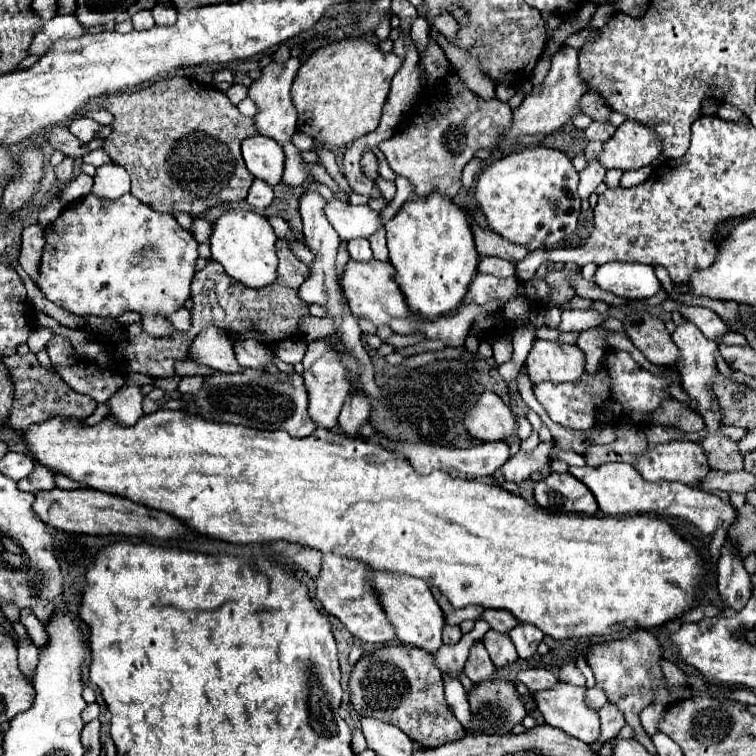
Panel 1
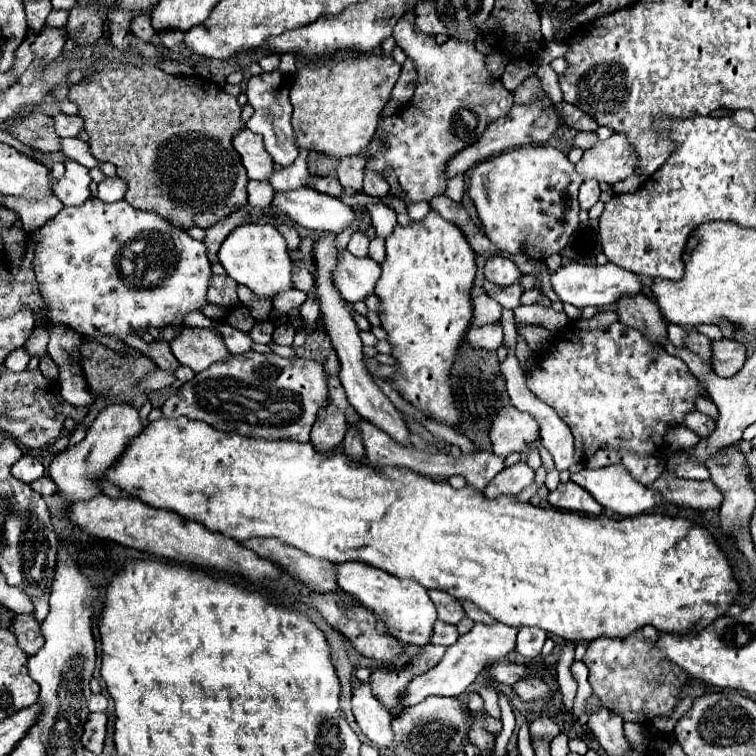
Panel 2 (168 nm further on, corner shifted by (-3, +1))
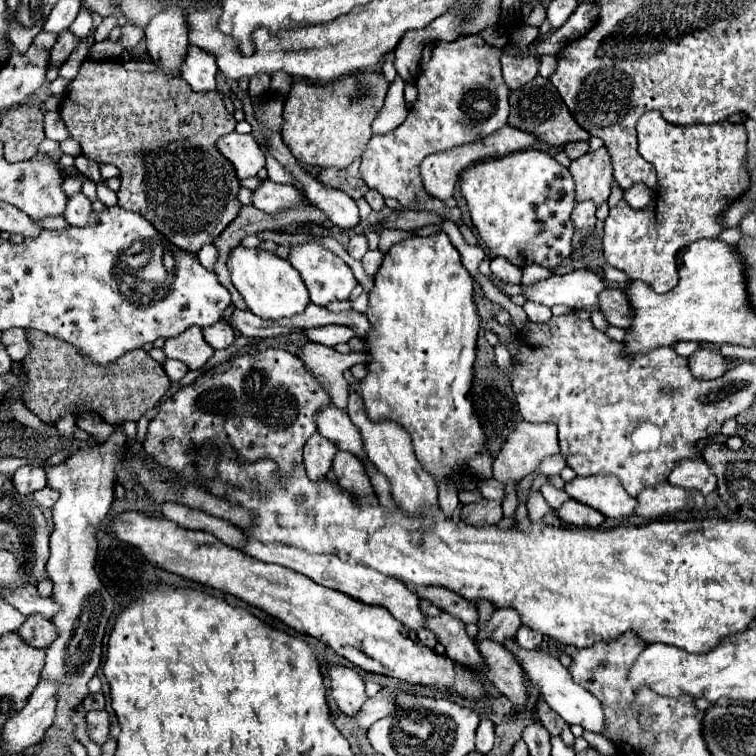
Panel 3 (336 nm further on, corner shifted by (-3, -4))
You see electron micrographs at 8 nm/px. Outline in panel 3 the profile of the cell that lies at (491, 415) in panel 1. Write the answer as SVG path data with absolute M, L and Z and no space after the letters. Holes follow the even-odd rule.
M522 422L518 424L512 434L506 438L506 442L502 444L500 454L494 458L494 478L498 482L518 482L522 480L526 474L532 474L538 470L540 462L548 456L558 454L558 436L556 436L556 428L554 424L530 424L530 422Z

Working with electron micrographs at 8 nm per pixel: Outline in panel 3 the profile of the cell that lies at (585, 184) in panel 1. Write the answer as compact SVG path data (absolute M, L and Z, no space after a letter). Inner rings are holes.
M590 200L576 204L576 208L574 208L572 214L570 214L570 220L572 220L574 230L578 232L578 230L584 230L584 228L592 228L592 226L596 224L594 212L596 212L596 206L594 206L594 202L590 202Z

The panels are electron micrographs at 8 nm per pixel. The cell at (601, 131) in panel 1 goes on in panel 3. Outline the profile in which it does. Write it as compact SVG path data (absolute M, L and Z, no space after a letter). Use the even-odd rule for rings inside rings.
M570 142L564 146L564 150L570 160L576 160L588 152L588 142Z

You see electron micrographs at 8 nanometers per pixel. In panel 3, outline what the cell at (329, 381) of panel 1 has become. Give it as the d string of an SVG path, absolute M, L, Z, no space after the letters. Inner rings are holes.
M318 432L310 436L310 440L304 446L304 468L308 478L310 480L326 478L336 452L338 448L330 440L322 438Z

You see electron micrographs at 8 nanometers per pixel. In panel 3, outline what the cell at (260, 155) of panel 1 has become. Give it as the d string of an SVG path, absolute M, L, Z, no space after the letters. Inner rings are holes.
M230 132L218 138L216 148L218 152L222 152L222 156L226 156L234 164L236 176L240 180L256 176L258 170L264 168L264 154L252 134Z

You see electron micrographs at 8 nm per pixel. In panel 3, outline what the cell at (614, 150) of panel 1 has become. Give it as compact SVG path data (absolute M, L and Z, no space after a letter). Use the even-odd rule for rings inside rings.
M598 148L574 160L570 164L570 174L576 182L576 202L594 200L596 206L602 206L608 200L614 176L606 148Z

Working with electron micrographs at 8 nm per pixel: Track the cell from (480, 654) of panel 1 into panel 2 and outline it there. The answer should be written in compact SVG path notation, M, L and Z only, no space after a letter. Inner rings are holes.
M484 681L484 683L480 685L478 693L480 693L480 697L484 699L484 709L486 709L486 713L488 713L488 715L492 715L492 717L496 717L496 719L500 719L498 695L496 695L496 691L492 689L492 685L490 685L488 681Z

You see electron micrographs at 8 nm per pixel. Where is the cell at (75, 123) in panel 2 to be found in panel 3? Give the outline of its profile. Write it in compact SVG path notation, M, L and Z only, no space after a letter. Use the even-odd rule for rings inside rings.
M46 112L44 114L44 134L46 134L46 138L56 140L56 142L62 142L70 136L66 126L62 124L58 112Z

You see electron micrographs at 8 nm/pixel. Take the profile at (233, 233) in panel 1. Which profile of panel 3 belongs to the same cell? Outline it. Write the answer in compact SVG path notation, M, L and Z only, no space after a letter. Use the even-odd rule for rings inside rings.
M236 246L228 258L228 268L232 274L232 284L242 294L244 302L248 304L248 310L260 318L268 318L268 320L290 318L304 312L306 306L310 304L308 290L298 270L272 252Z

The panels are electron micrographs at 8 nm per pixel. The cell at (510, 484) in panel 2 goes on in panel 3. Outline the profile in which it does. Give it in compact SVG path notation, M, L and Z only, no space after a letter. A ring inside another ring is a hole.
M482 500L462 506L462 520L472 526L492 526L502 520L502 502Z

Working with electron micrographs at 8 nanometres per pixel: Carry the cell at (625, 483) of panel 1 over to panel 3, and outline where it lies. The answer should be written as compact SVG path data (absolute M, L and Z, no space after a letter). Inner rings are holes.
M594 474L594 476L576 476L572 482L568 482L564 486L564 492L574 498L576 502L582 502L590 508L596 508L600 514L604 514L606 518L626 518L634 512L636 508L636 500L622 488L620 480L616 476L610 476L610 474Z

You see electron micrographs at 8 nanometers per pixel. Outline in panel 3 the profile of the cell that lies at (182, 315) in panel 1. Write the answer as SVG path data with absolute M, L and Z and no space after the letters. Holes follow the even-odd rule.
M218 320L216 324L204 328L204 338L206 338L206 342L210 342L210 346L214 350L224 350L224 348L232 346L234 330L230 324L226 324L226 320Z

